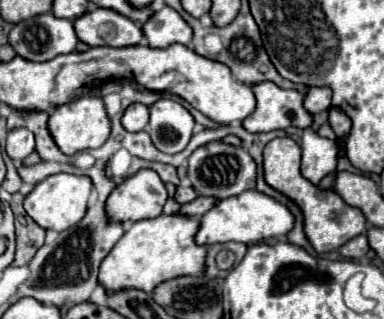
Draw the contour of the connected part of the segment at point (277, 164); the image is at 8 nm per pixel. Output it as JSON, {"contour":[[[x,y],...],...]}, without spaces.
{"contour":[[[292,137],[272,139],[264,149],[264,179],[270,187],[278,189],[280,193],[288,195],[292,201],[296,201],[304,213],[306,221],[306,235],[314,249],[318,253],[328,253],[340,249],[346,241],[350,241],[356,235],[362,235],[368,231],[368,221],[364,213],[356,207],[350,207],[348,203],[342,203],[342,197],[334,189],[318,189],[314,183],[310,183],[300,173],[300,145]]]}

